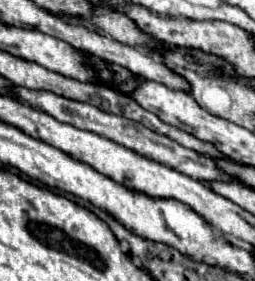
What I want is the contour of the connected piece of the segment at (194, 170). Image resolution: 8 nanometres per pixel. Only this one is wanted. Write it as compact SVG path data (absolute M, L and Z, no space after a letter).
M16 86L16 94L20 94L22 102L50 114L58 122L66 122L66 124L72 124L82 130L92 130L94 134L100 134L112 142L118 142L118 144L122 144L122 146L146 156L146 158L152 158L152 160L162 162L174 170L180 170L182 174L188 174L190 178L196 178L196 180L236 180L236 178L224 174L222 170L218 170L212 158L204 158L202 154L196 154L194 150L188 150L188 148L180 146L178 142L172 142L170 138L164 138L164 136L148 130L140 122L132 122L132 120L118 116L118 114L106 114L88 102L72 102L70 98L60 98L58 94L48 94L46 90L24 90L24 86Z

